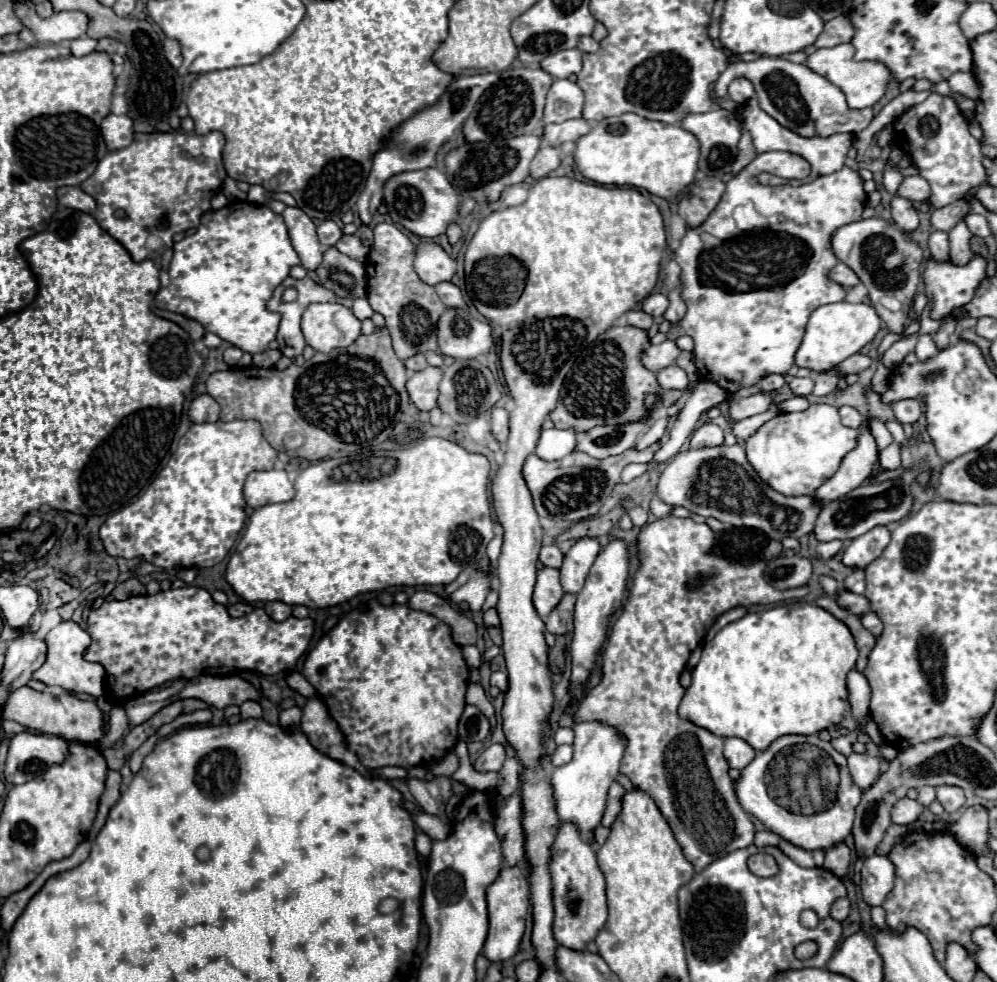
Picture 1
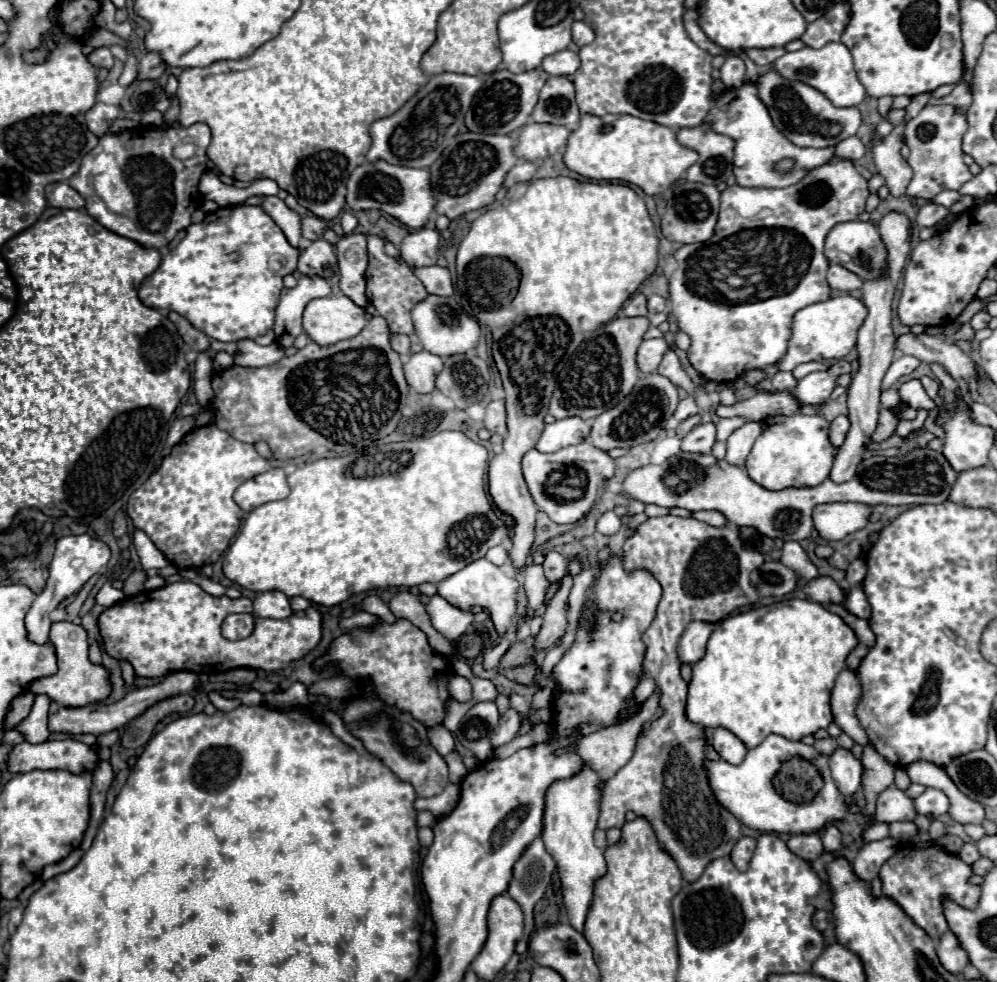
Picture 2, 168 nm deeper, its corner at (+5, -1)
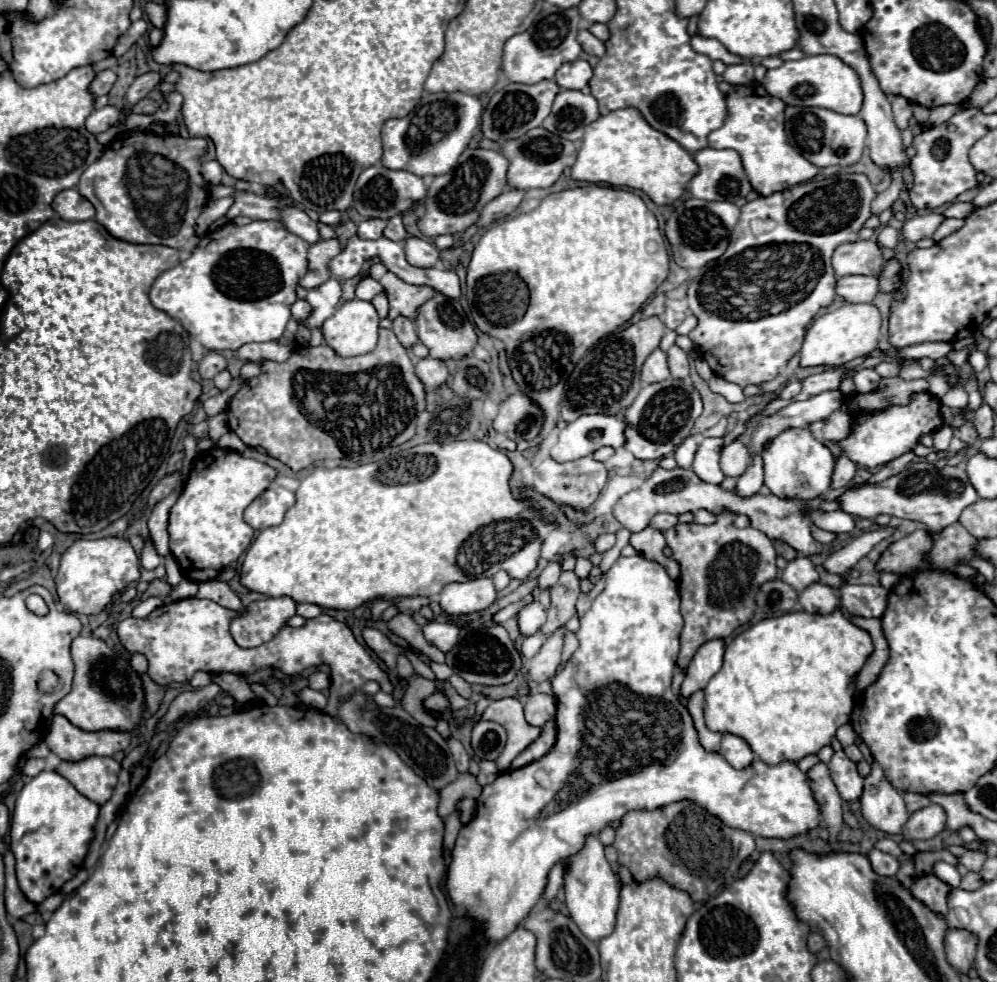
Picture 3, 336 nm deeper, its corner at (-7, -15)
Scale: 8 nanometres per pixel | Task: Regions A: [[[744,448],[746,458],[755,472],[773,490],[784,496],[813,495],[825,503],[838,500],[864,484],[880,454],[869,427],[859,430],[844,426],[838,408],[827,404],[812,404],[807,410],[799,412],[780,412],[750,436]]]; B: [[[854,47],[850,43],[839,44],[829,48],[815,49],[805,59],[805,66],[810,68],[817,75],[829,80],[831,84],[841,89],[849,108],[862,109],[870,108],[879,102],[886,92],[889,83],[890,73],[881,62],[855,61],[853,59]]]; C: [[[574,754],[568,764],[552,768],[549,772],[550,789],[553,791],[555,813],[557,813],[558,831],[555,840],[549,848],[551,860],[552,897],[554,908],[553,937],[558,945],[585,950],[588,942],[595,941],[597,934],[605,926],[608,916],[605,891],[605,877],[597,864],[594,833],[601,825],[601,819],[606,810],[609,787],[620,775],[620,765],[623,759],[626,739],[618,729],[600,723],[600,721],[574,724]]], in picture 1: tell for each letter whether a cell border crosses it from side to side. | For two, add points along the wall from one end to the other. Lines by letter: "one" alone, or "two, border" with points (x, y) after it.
A: two, border (860, 430), (856, 436), (854, 446), (840, 460), (836, 470), (813, 494)
B: one
C: two, border (559, 827), (563, 823), (569, 822), (587, 843), (594, 846)

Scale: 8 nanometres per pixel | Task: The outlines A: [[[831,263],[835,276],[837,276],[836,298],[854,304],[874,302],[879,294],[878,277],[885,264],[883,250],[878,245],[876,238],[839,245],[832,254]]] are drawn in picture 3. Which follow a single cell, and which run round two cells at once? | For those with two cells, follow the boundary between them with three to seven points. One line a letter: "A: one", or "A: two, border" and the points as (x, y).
A: two, border (837, 277), (848, 274), (872, 274), (877, 277)

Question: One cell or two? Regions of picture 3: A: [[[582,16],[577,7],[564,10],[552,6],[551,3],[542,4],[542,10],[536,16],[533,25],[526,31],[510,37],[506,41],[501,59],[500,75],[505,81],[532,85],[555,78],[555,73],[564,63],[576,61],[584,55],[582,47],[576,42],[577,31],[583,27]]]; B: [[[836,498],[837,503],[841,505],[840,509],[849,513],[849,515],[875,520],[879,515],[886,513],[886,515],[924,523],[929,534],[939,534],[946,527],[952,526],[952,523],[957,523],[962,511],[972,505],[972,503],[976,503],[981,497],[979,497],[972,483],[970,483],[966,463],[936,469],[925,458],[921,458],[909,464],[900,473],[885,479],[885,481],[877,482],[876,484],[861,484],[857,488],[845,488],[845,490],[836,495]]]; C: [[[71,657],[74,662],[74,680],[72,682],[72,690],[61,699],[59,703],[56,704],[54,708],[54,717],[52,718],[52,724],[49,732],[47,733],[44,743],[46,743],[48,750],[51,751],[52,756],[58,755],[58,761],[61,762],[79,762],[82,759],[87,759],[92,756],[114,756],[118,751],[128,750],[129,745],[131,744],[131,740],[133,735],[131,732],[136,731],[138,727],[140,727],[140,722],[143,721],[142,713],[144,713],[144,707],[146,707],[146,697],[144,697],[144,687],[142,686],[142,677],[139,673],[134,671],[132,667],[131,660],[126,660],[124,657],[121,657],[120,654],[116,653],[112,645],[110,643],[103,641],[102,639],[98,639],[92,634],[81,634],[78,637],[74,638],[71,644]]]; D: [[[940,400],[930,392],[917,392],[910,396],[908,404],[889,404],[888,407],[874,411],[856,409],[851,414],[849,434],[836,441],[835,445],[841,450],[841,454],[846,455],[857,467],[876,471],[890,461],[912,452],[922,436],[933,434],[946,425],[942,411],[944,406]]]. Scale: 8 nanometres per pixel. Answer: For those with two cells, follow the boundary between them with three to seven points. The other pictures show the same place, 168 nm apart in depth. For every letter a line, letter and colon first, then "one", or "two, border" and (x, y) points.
A: one
B: one
C: two, border (55, 714), (63, 714), (73, 724), (84, 730), (108, 729), (130, 733)
D: one

